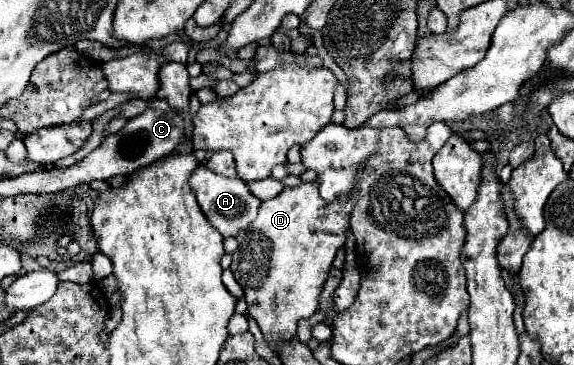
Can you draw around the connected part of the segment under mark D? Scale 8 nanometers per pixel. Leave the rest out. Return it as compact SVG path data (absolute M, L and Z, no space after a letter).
M366 161L360 165L356 187L348 195L346 201L324 201L318 193L318 181L314 183L300 183L298 187L284 187L280 195L274 199L262 201L258 217L252 221L252 227L246 227L240 231L238 249L232 253L232 273L240 287L244 289L244 297L248 303L248 313L256 319L260 331L264 333L264 339L270 349L278 349L282 343L288 343L296 337L296 327L300 319L312 317L320 307L320 293L324 287L324 281L328 277L328 271L332 267L332 261L338 253L338 249L346 241L346 233L350 231L350 213L358 199L358 183L362 179Z

